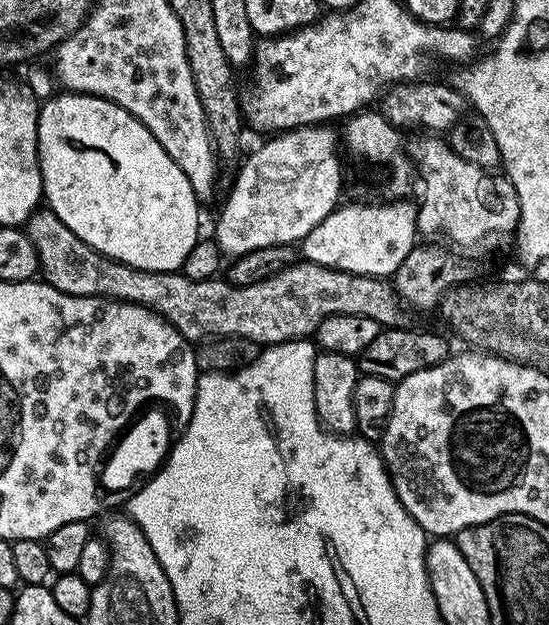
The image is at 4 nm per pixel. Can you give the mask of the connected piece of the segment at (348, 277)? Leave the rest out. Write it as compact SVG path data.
M47 206L38 207L23 231L31 238L39 258L44 283L72 296L102 296L105 300L122 300L141 304L159 313L190 342L210 338L240 338L253 346L282 344L288 340L312 337L323 318L335 314L359 314L375 318L382 326L402 323L403 305L388 279L360 276L327 266L294 262L263 282L240 288L225 278L192 281L175 272L148 272L104 256L87 246Z

